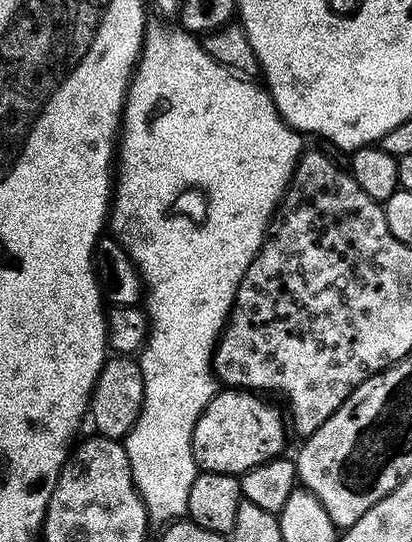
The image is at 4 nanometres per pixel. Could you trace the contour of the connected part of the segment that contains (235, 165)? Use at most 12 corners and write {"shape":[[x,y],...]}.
{"shape":[[146,25],[110,235],[143,277],[125,443],[187,516],[213,353],[305,151],[271,93]]}

